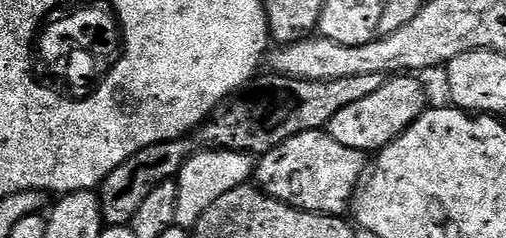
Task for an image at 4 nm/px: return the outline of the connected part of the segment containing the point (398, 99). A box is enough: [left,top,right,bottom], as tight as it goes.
[327,73,427,153]

